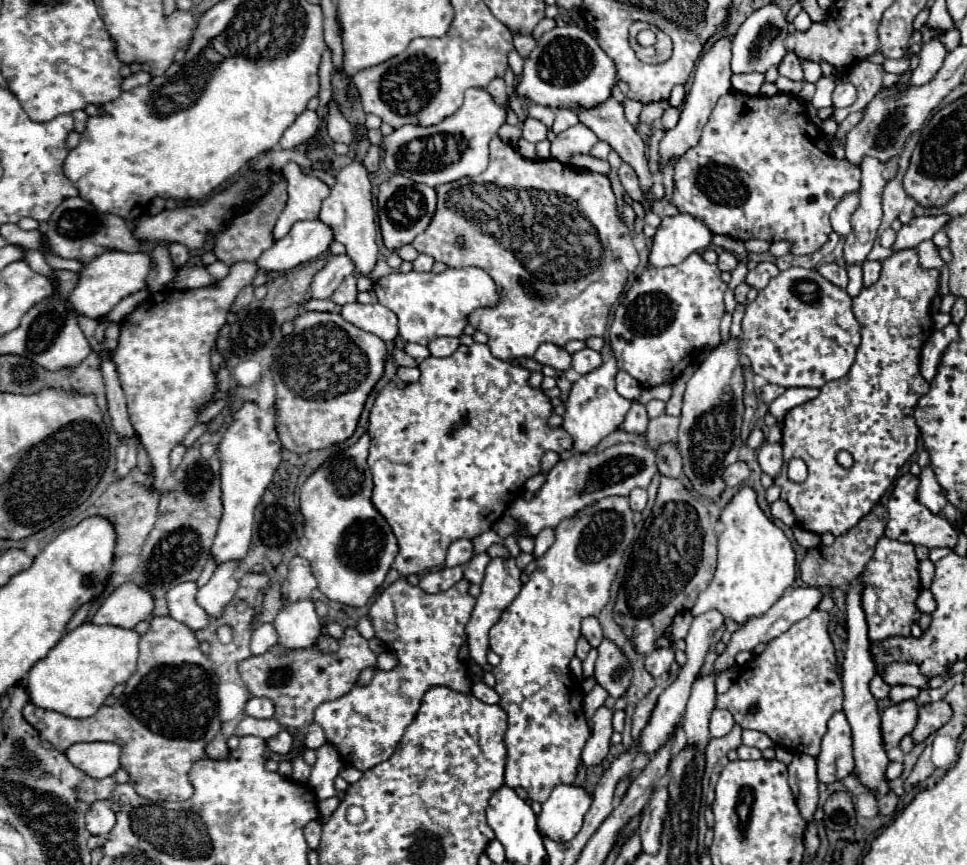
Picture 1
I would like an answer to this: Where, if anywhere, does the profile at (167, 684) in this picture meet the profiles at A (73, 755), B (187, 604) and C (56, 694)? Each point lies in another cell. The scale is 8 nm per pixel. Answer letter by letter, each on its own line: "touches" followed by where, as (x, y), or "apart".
A: touches (96, 741)
B: touches (182, 623)
C: touches (63, 713)

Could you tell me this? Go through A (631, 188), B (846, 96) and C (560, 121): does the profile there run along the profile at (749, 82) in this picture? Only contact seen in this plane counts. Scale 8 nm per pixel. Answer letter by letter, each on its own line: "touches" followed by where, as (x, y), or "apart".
A: apart
B: apart
C: apart

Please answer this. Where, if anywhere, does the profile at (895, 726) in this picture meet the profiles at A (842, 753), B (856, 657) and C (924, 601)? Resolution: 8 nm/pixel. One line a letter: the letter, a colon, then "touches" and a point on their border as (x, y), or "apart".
A: apart
B: touches (881, 732)
C: apart

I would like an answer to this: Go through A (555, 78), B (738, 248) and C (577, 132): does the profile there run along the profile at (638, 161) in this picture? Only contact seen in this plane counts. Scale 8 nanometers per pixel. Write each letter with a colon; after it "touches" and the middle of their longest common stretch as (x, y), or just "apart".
A: touches (594, 106)
B: apart
C: touches (589, 128)

